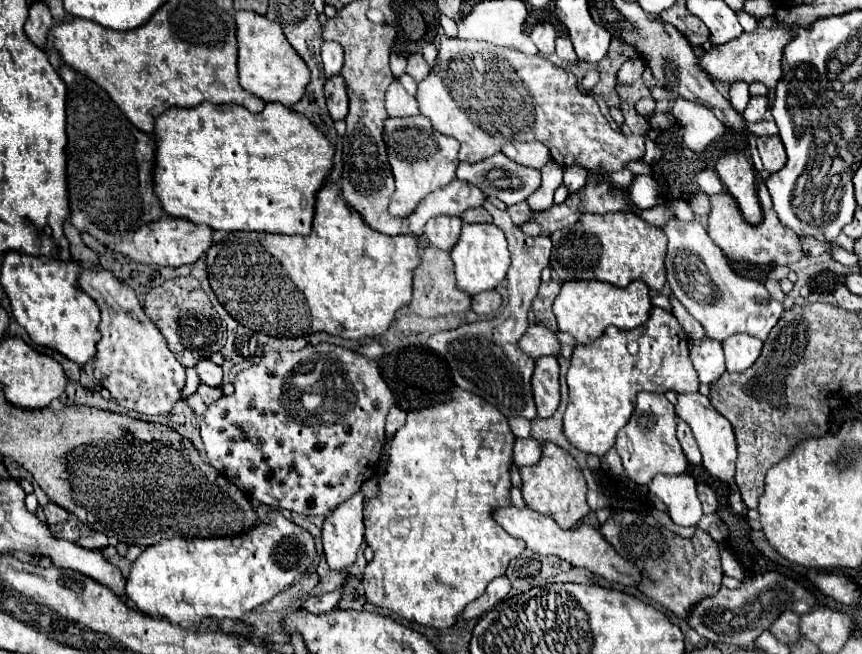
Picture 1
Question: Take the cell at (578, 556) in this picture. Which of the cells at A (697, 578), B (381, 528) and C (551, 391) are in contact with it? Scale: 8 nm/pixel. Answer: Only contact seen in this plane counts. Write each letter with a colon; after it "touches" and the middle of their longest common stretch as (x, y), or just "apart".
A: touches (621, 555)
B: touches (504, 528)
C: apart

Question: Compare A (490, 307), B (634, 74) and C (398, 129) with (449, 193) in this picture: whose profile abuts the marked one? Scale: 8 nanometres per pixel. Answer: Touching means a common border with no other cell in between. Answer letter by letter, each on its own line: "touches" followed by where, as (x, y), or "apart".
A: apart
B: apart
C: touches (429, 194)

